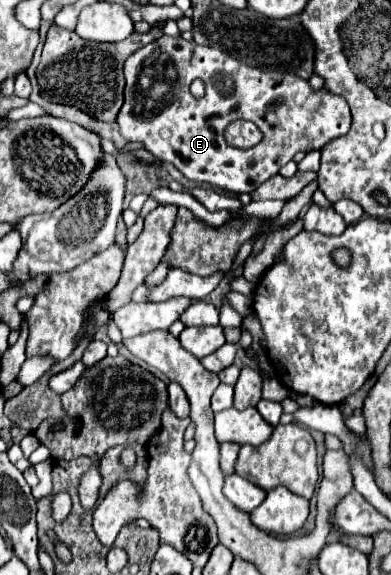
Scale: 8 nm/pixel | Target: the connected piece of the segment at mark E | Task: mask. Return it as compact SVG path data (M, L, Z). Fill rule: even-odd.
M161 36L149 42L147 46L133 52L125 60L123 70L125 70L125 80L127 80L125 104L117 116L121 134L129 142L145 144L145 150L149 150L155 158L173 162L185 174L185 178L213 184L221 188L223 192L231 192L231 194L249 192L251 194L265 180L275 176L279 168L285 166L297 152L321 150L325 144L329 144L329 140L335 140L337 136L345 136L345 132L349 132L351 112L343 96L329 92L325 86L319 90L313 90L307 80L293 76L289 72L251 68L235 60L233 56L221 52L219 48L199 46L183 38ZM195 78L205 82L203 98L195 98L189 92L189 86ZM235 120L249 120L257 124L259 130L263 132L261 144L247 148L247 150L229 146L225 142L223 132L227 124Z

